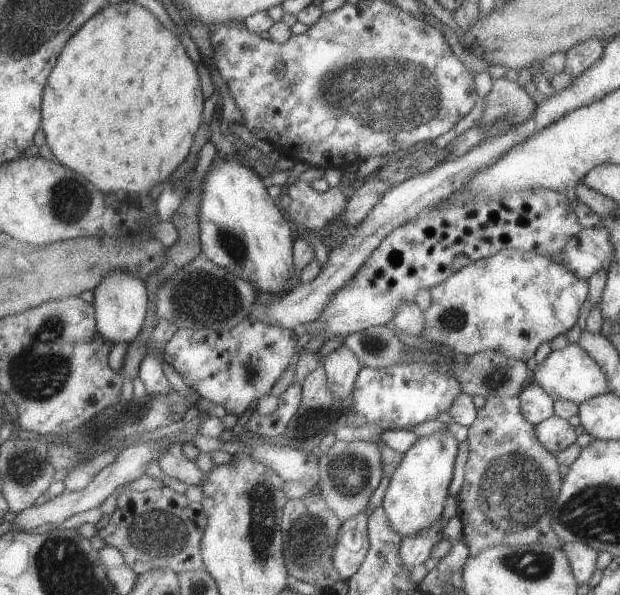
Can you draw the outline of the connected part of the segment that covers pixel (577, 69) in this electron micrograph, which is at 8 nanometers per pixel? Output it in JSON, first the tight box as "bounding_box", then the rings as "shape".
{"bounding_box":[564,38,604,78],"shape":[[[590,38],[569,48],[566,53],[564,72],[568,72],[570,78],[576,78],[582,72],[586,72],[602,58],[604,43],[596,38]]]}

